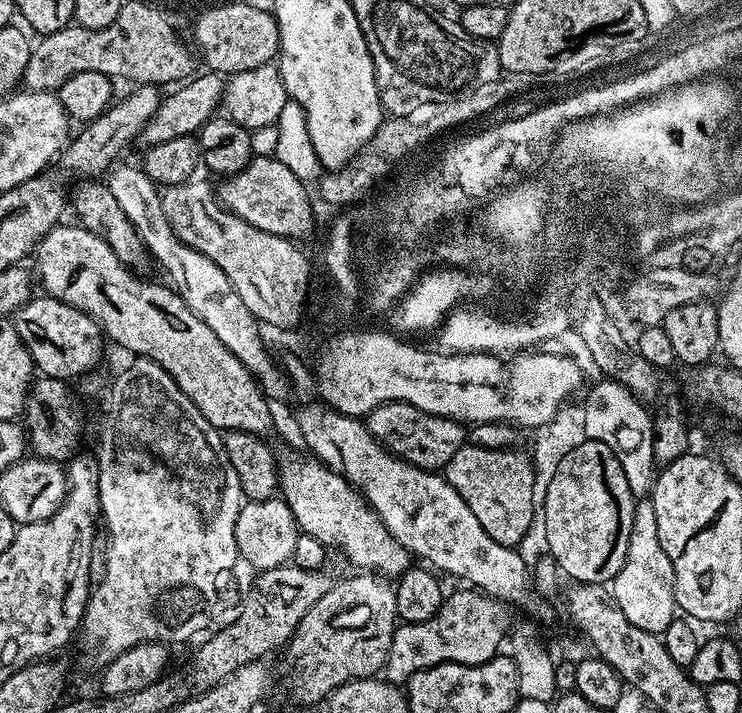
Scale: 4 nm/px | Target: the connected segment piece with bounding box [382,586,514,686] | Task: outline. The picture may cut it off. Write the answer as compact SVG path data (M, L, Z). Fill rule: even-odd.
M471 587L461 589L461 592L447 593L444 605L434 618L413 624L397 623L382 669L389 683L407 685L415 672L439 664L485 664L501 651L504 637L514 624L509 605Z

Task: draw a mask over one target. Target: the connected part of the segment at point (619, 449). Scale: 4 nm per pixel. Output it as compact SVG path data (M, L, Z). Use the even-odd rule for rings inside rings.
M607 378L600 381L589 392L588 402L584 410L582 408L581 420L586 437L610 446L618 462L622 463L632 495L637 498L647 497L656 477L651 413L646 412L645 405L625 386Z

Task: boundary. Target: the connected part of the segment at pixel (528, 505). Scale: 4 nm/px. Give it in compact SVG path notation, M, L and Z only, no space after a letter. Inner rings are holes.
M468 442L456 451L454 458L450 458L450 462L442 469L444 479L450 486L454 486L458 490L458 494L462 494L466 506L470 506L470 510L474 510L474 518L478 518L482 530L486 530L486 534L490 534L490 538L494 538L494 542L507 548L520 546L524 535L532 528L532 519L535 516L537 519L538 516L538 507L534 504L535 466L533 457L527 451L526 453L516 451L515 447L483 448Z

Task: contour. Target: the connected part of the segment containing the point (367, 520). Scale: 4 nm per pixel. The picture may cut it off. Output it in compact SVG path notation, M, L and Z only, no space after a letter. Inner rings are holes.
M308 454L303 455L296 456L285 464L283 461L278 468L278 492L290 506L296 519L296 527L303 535L318 538L318 542L329 549L340 548L341 554L356 567L353 569L371 572L381 578L399 578L410 567L410 554L402 546L402 542L392 537L375 510L368 507L368 501L343 476L327 468L321 460Z

